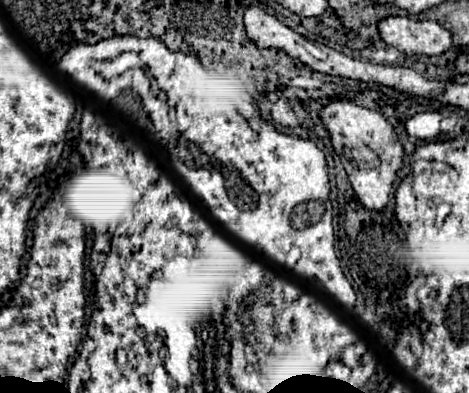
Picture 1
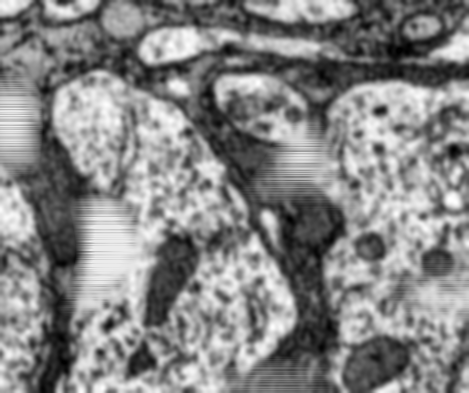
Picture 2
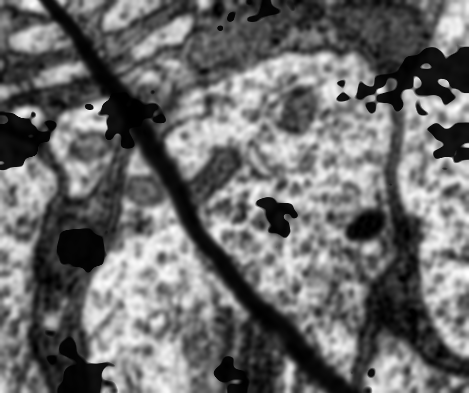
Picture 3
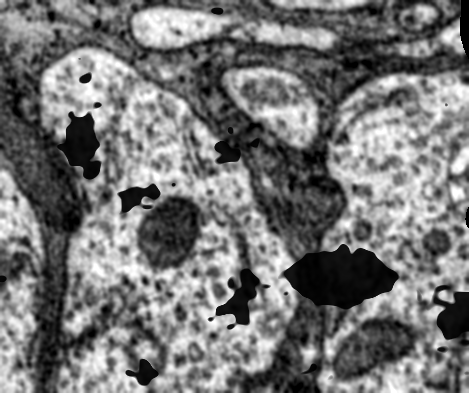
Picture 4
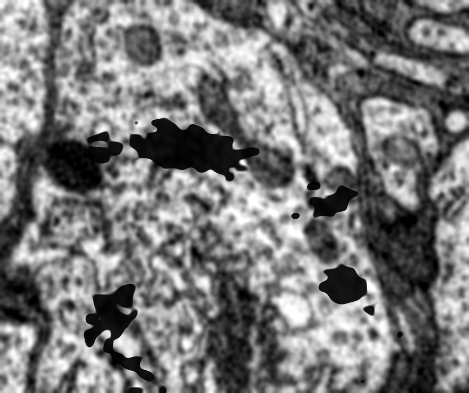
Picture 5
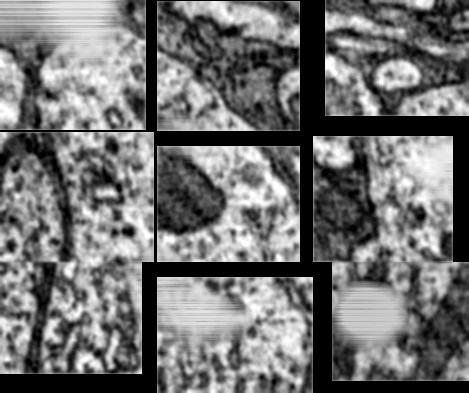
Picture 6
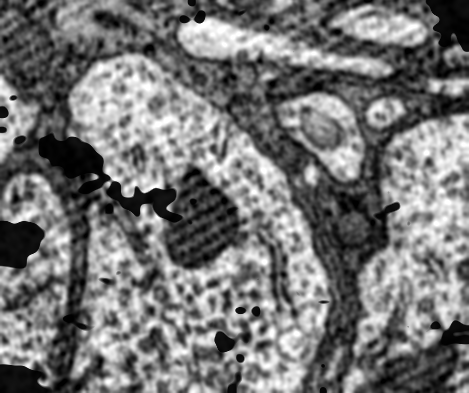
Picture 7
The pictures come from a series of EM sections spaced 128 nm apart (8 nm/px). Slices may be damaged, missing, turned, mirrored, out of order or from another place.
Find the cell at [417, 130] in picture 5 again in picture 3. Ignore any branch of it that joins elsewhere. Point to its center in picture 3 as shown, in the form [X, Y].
[82, 143]

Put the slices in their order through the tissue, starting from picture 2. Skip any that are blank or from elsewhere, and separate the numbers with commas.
2, 4, 7, 6, 1, 3, 5

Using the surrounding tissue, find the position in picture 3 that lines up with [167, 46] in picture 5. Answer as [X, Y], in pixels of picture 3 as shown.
[280, 99]

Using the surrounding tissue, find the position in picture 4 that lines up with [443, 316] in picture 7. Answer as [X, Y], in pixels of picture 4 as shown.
[422, 281]

